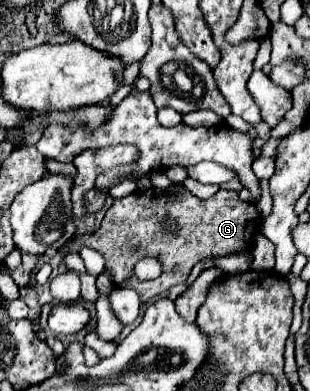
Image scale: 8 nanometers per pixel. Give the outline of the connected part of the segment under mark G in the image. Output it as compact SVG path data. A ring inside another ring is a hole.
M183 186L171 190L149 188L143 192L135 192L123 200L115 200L113 206L107 210L99 230L71 238L59 248L59 252L81 252L83 246L101 252L105 258L105 268L113 278L113 284L133 288L137 290L141 302L149 302L161 292L167 292L171 286L183 284L191 274L191 268L199 260L207 256L233 256L251 250L259 224L261 216L257 206L243 202L233 190L219 190L215 196L201 200ZM163 218L175 220L175 238L163 238L163 232L159 228L159 222ZM145 256L155 256L161 260L163 274L157 280L139 282L133 276L133 266Z

